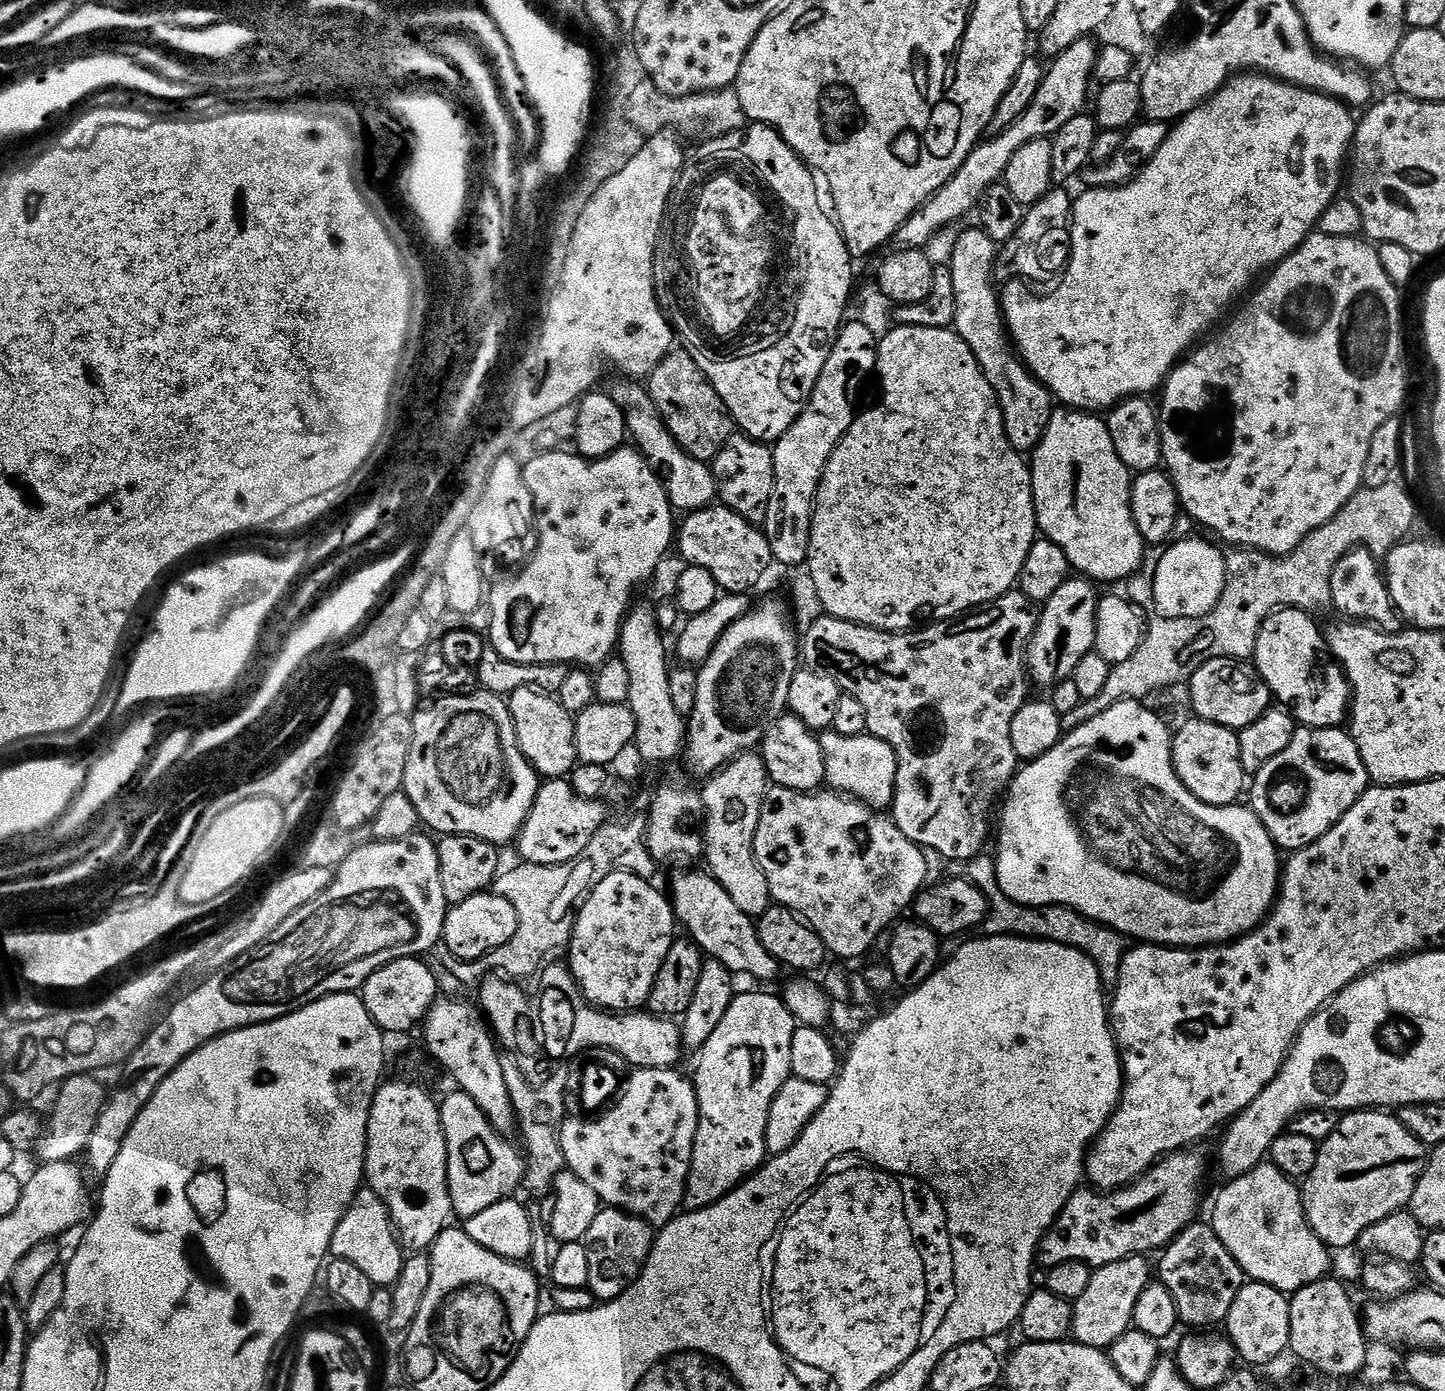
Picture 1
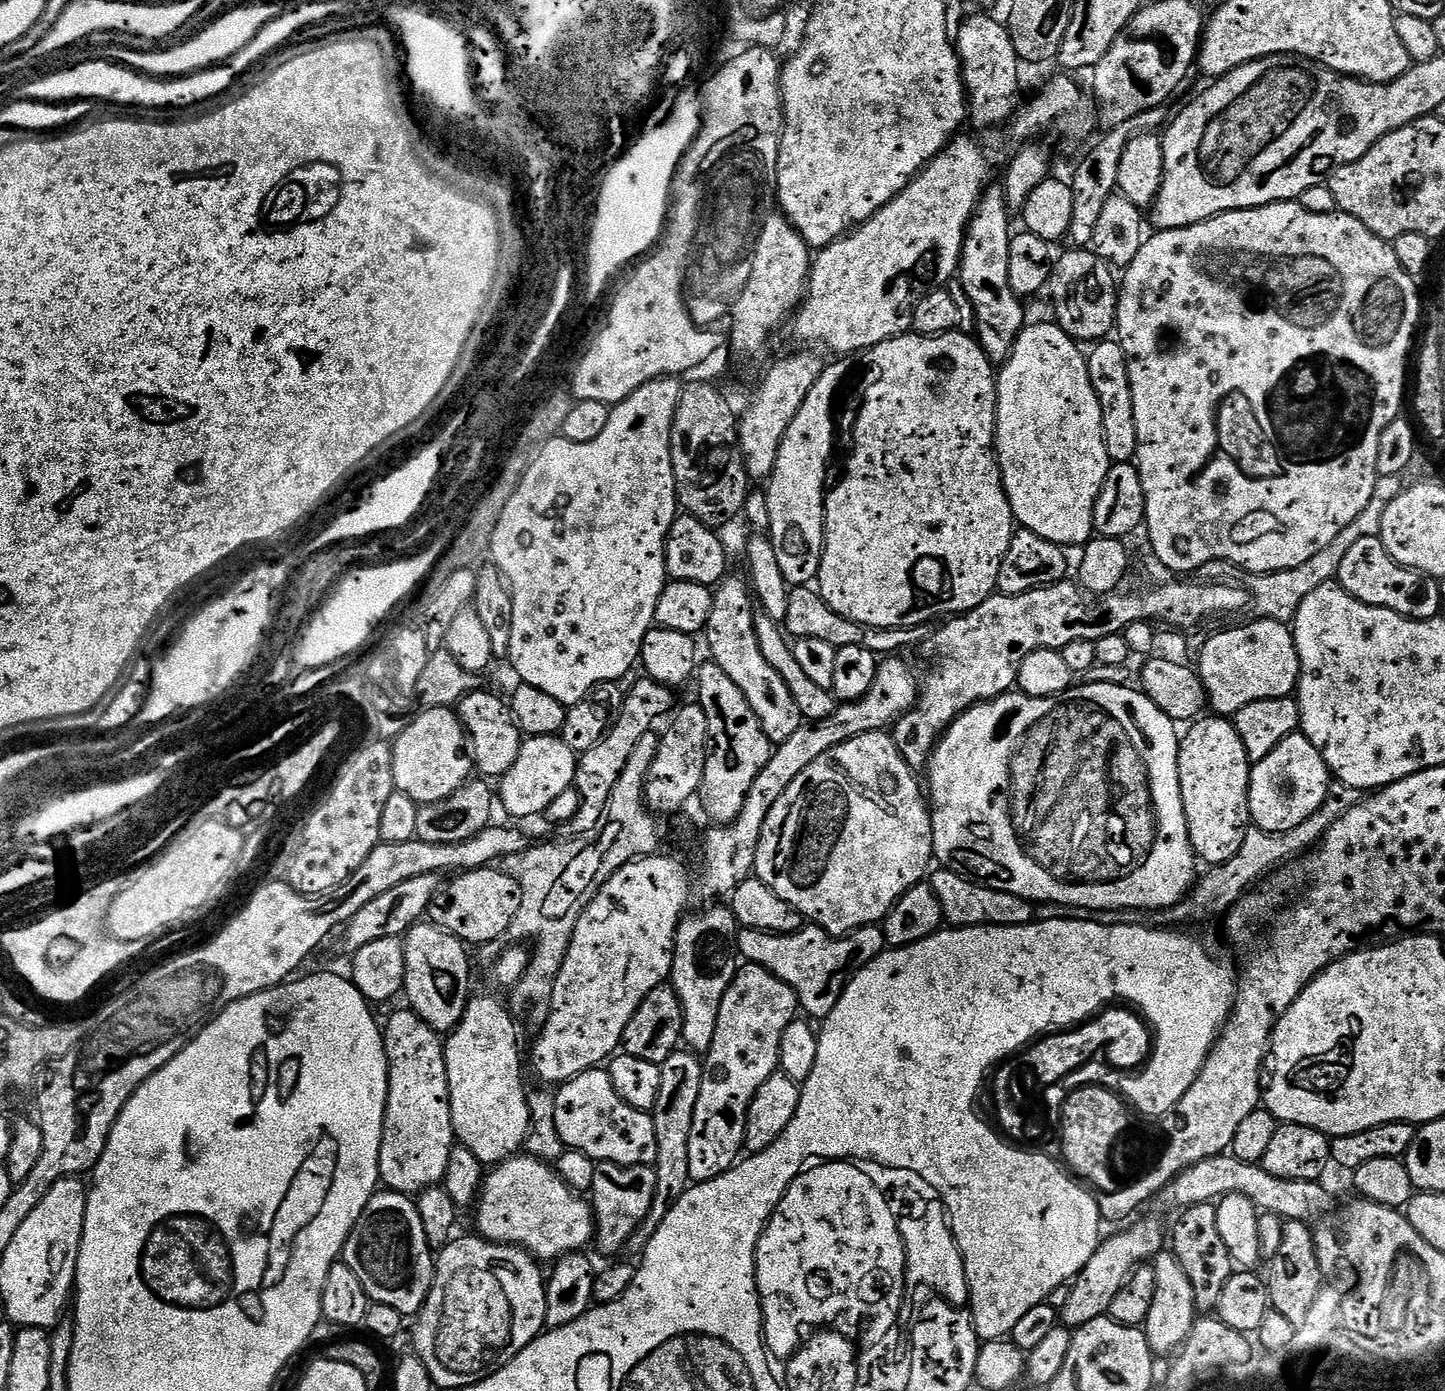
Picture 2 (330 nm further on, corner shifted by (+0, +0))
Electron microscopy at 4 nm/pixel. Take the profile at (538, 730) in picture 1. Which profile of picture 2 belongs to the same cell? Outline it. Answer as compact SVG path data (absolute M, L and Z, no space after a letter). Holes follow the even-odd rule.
M477 690L460 699L458 715L468 734L471 751L478 772L484 778L503 778L519 762L522 733L509 701L492 692Z

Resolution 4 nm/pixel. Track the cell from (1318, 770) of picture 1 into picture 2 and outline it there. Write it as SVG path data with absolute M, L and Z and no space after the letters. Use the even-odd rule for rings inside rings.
M1292 732L1266 758L1252 764L1248 787L1248 814L1251 823L1262 830L1289 832L1310 818L1326 802L1334 777L1322 754L1303 732Z

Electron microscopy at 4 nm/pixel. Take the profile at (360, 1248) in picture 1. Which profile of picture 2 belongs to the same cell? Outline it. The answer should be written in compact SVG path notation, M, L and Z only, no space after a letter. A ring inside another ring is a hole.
M377 1191L344 1244L342 1260L358 1274L358 1282L362 1282L371 1303L390 1306L404 1318L415 1317L426 1302L436 1276L434 1249L428 1244L417 1201L400 1192Z

